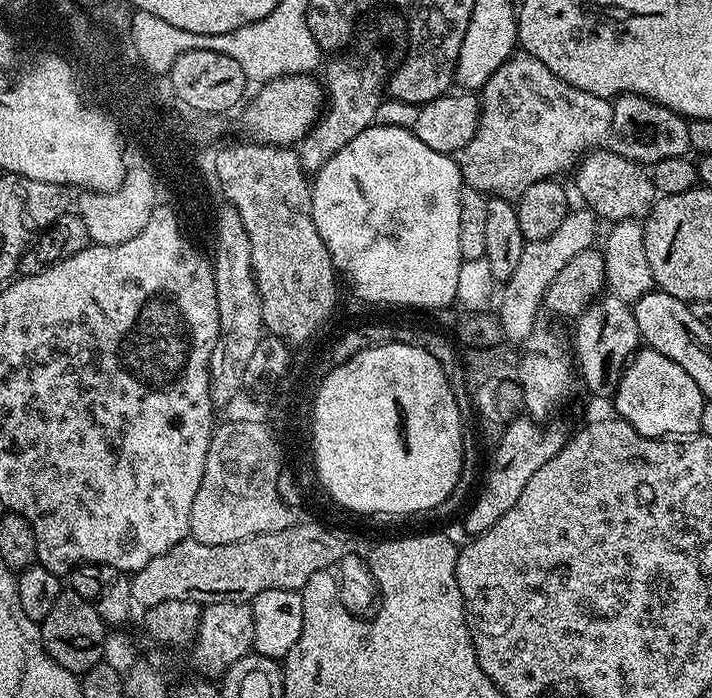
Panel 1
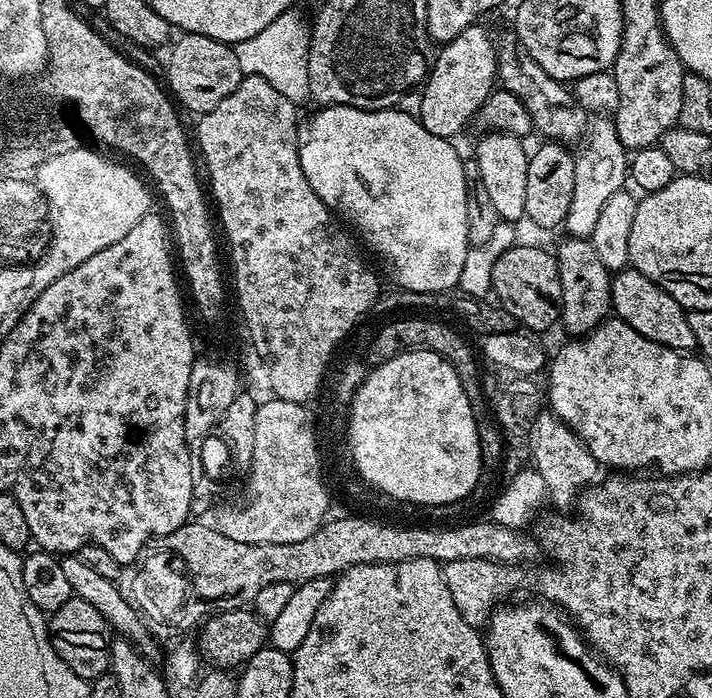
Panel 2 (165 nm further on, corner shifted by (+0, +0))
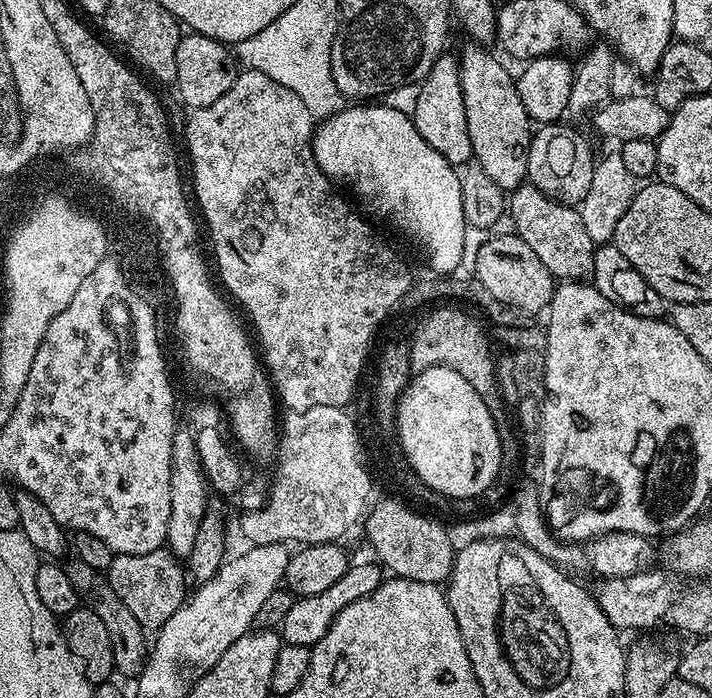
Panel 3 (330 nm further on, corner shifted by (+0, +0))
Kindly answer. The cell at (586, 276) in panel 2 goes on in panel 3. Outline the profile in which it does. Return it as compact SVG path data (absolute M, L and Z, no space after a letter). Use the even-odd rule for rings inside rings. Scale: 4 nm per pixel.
M527 182L521 184L511 191L508 198L508 215L514 222L516 227L515 235L522 238L522 242L526 242L526 246L530 246L530 250L534 250L534 254L538 254L538 262L542 262L542 266L546 266L546 270L550 270L553 278L560 282L588 282L592 279L592 271L594 270L594 245L590 234L586 234L586 226L582 226L582 218L579 209L567 204L560 204L556 200L552 200L549 196L542 194L536 187Z

